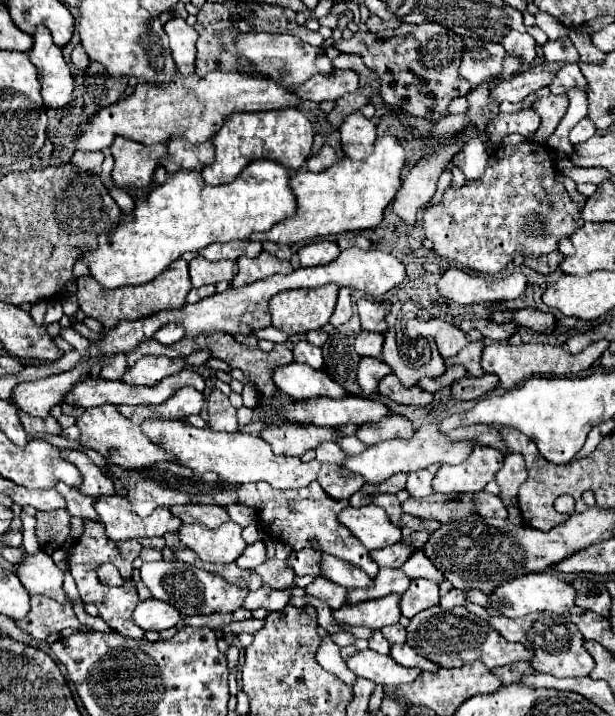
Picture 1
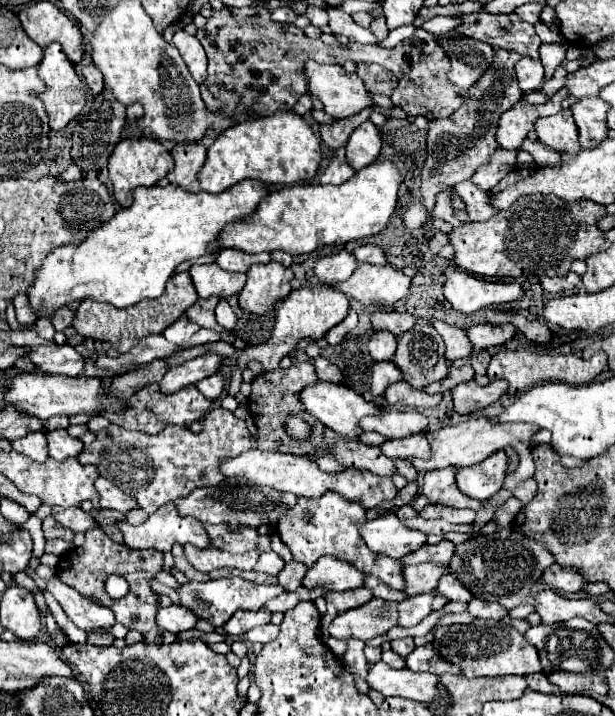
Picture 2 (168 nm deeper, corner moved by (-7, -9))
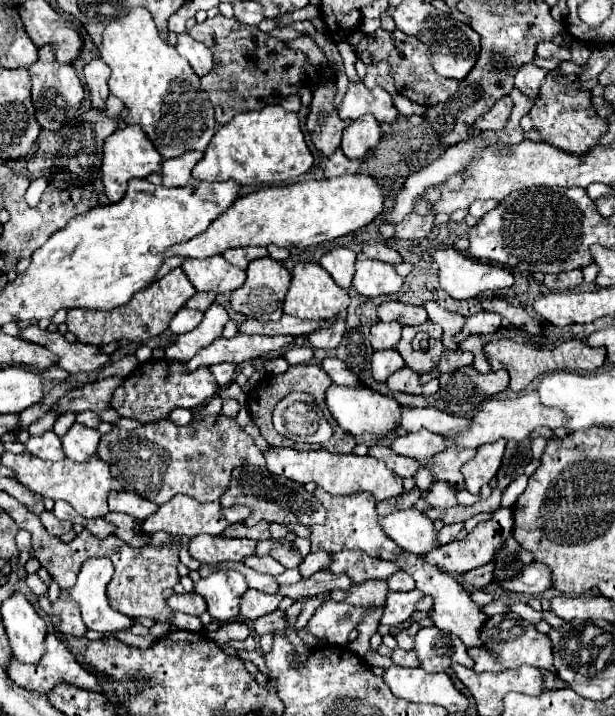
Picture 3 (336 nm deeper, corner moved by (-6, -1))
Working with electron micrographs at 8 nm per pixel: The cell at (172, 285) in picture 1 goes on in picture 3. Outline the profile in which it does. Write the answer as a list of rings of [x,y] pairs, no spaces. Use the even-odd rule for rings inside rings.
[[[174,268],[170,274],[166,274],[164,278],[156,280],[154,284],[150,284],[148,288],[140,290],[138,294],[132,296],[132,300],[124,306],[118,306],[116,310],[84,310],[84,308],[74,308],[68,310],[68,318],[66,318],[66,326],[68,330],[84,344],[110,344],[110,342],[118,342],[118,340],[128,340],[128,342],[148,342],[154,336],[160,336],[170,320],[174,318],[176,310],[180,310],[188,298],[192,298],[196,294],[196,288],[192,286],[192,282],[188,280],[188,276],[184,274],[182,268]]]

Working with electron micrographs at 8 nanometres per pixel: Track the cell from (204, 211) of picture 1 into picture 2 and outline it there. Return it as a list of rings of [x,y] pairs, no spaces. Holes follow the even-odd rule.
[[[241,180],[237,182],[237,186],[231,186],[219,194],[209,192],[189,194],[185,190],[177,190],[175,186],[137,188],[133,192],[133,204],[129,208],[119,210],[109,222],[97,226],[97,230],[89,232],[81,244],[65,244],[45,256],[27,292],[29,306],[37,314],[53,314],[65,304],[81,302],[85,298],[107,302],[113,304],[115,308],[127,308],[145,298],[157,298],[165,292],[169,276],[181,262],[207,254],[207,246],[217,238],[219,230],[223,230],[223,226],[233,220],[249,216],[263,196],[267,196],[267,186],[263,182],[253,180]]]

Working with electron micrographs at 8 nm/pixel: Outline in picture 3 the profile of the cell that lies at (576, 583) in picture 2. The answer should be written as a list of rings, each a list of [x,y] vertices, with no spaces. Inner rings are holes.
[[[532,562],[524,568],[524,572],[518,578],[502,582],[500,586],[512,592],[524,592],[524,594],[536,596],[552,588],[552,576],[550,576],[550,570],[542,562]]]

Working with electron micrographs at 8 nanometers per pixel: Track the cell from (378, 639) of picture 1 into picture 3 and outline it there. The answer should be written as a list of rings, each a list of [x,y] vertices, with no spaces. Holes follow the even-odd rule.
[[[396,648],[394,652],[392,652],[392,660],[394,660],[394,664],[398,664],[398,666],[420,666],[420,662],[418,662],[418,658],[416,658],[416,654],[414,654],[414,650],[402,650],[402,648]]]

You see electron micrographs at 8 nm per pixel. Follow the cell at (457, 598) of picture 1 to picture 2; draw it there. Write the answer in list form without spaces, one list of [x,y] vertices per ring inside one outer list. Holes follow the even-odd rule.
[[[473,598],[469,602],[469,612],[477,618],[495,618],[495,620],[501,620],[509,614],[507,608],[503,608],[501,604],[493,604],[493,602],[485,602],[485,600],[477,600]]]

